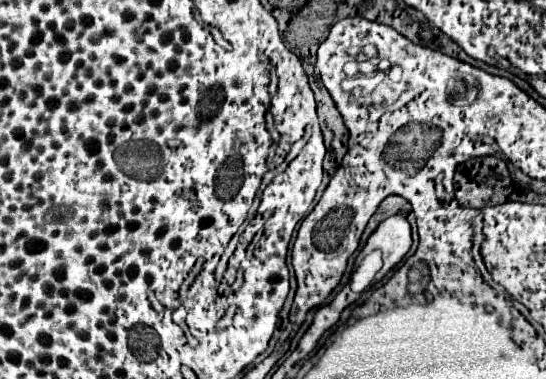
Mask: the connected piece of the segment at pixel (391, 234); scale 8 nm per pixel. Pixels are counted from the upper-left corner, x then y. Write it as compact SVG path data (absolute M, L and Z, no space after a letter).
M393 215L379 223L379 227L373 231L367 243L381 243L383 251L383 271L381 277L389 269L393 269L409 251L411 247L411 225L405 219L405 215Z

